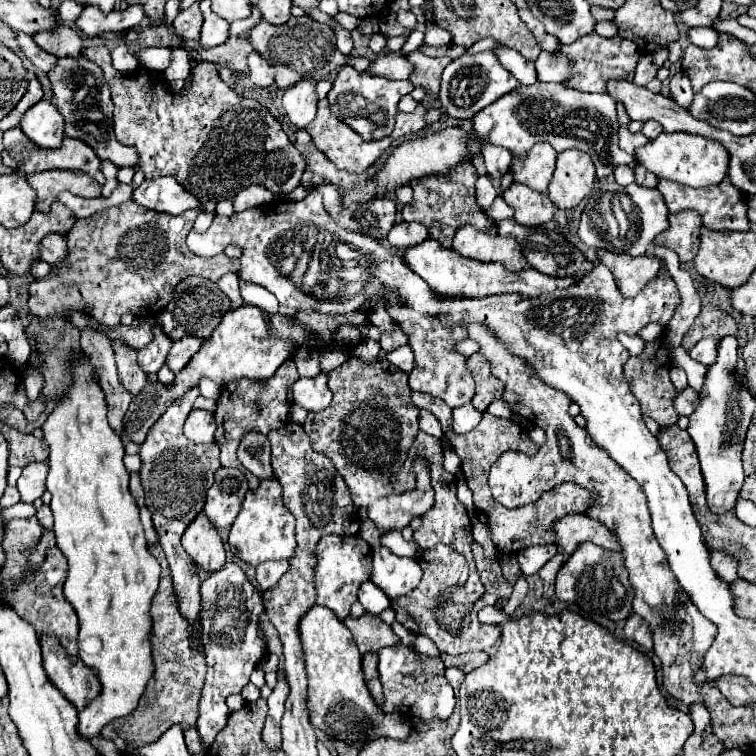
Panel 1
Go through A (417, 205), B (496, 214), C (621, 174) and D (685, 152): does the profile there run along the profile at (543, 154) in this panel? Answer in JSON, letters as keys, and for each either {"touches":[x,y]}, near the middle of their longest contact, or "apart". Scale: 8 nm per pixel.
{"A":"apart","B":"apart","C":"apart","D":"apart"}

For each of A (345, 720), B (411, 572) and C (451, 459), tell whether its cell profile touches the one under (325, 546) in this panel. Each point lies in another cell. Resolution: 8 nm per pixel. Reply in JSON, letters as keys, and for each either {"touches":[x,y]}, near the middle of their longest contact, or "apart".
{"A":{"touches":[330,609]},"B":{"touches":[371,564]},"C":"apart"}

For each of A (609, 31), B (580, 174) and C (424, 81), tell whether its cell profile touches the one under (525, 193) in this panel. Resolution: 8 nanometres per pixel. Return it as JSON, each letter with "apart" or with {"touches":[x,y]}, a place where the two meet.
{"A":"apart","B":{"touches":[551,201]},"C":"apart"}

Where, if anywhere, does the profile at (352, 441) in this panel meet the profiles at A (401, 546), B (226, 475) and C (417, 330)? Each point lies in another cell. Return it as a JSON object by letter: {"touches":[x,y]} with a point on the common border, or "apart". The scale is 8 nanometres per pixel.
{"A":{"touches":[391,531]},"B":"apart","C":{"touches":[408,383]}}

